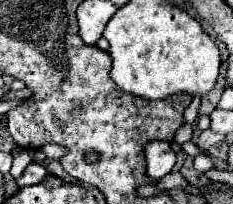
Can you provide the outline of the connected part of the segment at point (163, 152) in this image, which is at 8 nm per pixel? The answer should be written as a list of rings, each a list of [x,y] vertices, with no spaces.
[[[152,140],[144,148],[146,162],[148,162],[148,176],[160,180],[164,174],[172,170],[176,164],[176,152],[172,150],[170,142],[166,140]]]

